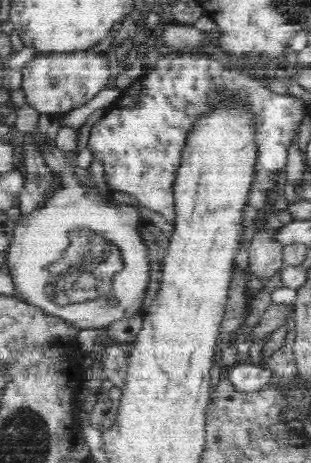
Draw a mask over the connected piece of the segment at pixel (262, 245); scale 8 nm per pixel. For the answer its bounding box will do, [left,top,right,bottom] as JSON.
[244,232,284,280]

